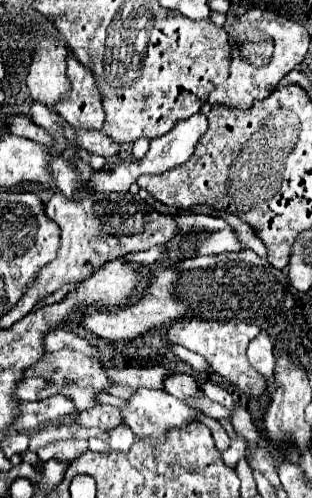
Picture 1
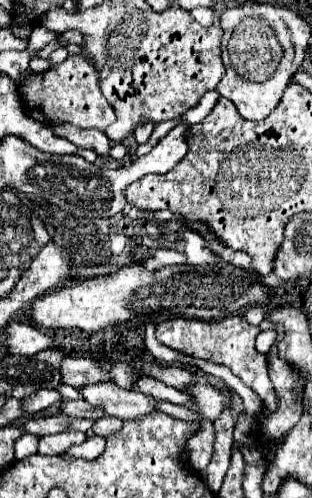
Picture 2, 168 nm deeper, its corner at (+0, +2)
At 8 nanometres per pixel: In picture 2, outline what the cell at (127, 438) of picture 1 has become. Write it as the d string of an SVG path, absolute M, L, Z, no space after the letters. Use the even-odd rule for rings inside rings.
M102 417L98 421L94 421L92 425L92 431L94 435L100 435L100 437L110 437L112 433L118 433L122 429L124 421L116 419L116 417Z

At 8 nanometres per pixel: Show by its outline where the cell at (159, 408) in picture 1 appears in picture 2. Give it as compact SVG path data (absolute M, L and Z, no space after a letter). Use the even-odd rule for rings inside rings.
M98 383L80 389L84 399L94 405L102 407L106 415L118 419L142 419L156 411L156 399L140 393L140 391L124 391L116 387L116 383Z

